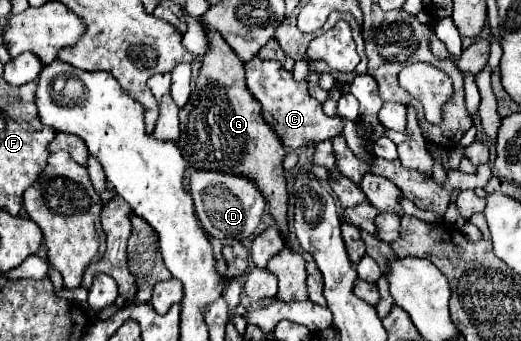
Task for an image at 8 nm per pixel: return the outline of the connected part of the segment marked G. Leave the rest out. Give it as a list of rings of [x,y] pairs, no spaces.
[[[208,31],[208,49],[202,59],[200,75],[196,79],[196,91],[192,91],[188,103],[180,109],[180,139],[178,147],[192,169],[204,171],[236,171],[250,175],[258,181],[258,189],[264,193],[270,213],[280,225],[282,235],[288,235],[286,205],[288,191],[282,169],[286,149],[274,129],[262,119],[260,103],[250,95],[244,81],[244,63],[230,49],[218,31]]]

